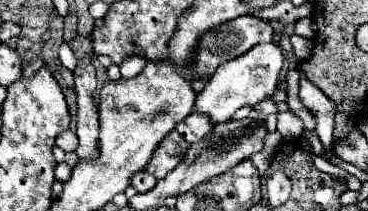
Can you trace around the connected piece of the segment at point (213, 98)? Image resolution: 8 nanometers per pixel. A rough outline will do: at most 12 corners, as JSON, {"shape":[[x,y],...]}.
{"shape":[[258,44],[224,62],[194,110],[212,124],[278,86],[282,50]]}

